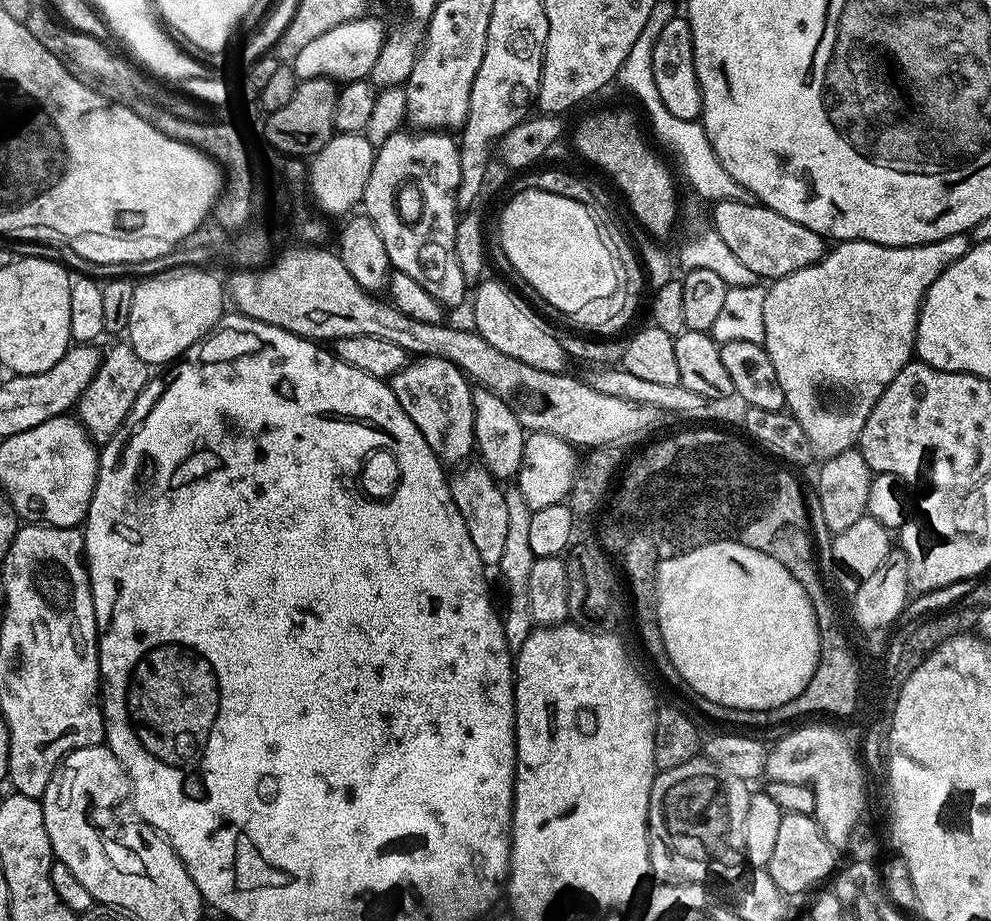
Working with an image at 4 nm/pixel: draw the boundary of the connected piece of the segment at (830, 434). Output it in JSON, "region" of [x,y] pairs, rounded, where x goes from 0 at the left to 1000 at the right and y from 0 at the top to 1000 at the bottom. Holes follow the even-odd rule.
{"region":[[[976,255],[956,256],[937,265],[921,265],[919,267],[905,267],[902,265],[883,265],[877,261],[854,261],[843,266],[844,270],[837,273],[823,287],[813,289],[809,293],[801,293],[797,298],[780,303],[779,309],[774,309],[772,332],[769,333],[769,350],[771,351],[771,366],[769,372],[777,393],[781,393],[781,406],[785,406],[785,415],[791,425],[791,436],[794,446],[809,463],[813,476],[817,480],[820,492],[824,496],[835,497],[845,495],[851,491],[861,490],[865,485],[870,463],[879,450],[880,442],[892,426],[892,420],[906,407],[921,390],[924,380],[924,351],[928,344],[928,329],[936,318],[936,312],[945,305],[954,293],[967,280],[974,278],[979,268]],[[831,421],[840,421],[836,430],[840,435],[831,439]]]}

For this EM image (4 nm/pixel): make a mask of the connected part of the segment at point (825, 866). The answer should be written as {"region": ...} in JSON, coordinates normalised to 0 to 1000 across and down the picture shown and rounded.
{"region":[[[793,882],[785,900],[781,927],[773,945],[788,969],[798,971],[798,969],[816,967],[815,970],[818,970],[820,965],[827,962],[822,960],[829,959],[843,945],[844,929],[846,929],[845,924],[840,916],[834,914],[822,885]]]}

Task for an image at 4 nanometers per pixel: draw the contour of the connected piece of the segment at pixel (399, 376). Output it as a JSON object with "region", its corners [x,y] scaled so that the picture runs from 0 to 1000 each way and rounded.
{"region":[[[425,387],[409,395],[405,404],[398,405],[394,416],[406,445],[410,445],[414,458],[422,463],[426,476],[430,476],[445,501],[455,505],[477,494],[480,480],[476,435],[478,421],[461,395],[450,389]]]}

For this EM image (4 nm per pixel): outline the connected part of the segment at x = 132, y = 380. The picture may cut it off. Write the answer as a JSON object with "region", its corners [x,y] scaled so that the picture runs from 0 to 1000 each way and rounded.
{"region":[[[127,371],[114,376],[110,382],[106,381],[101,388],[101,396],[87,423],[81,429],[81,435],[75,447],[81,460],[90,474],[97,480],[108,480],[121,465],[126,464],[132,453],[145,420],[149,417],[151,397],[135,384],[135,380]]]}

